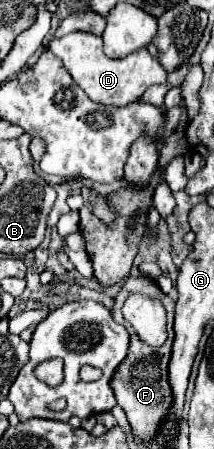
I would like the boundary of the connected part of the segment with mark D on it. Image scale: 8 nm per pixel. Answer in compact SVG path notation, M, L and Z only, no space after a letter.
M71 32L63 38L51 40L47 48L63 60L75 84L83 88L93 102L125 106L129 102L139 100L149 86L167 80L165 68L147 52L147 48L139 48L139 52L131 52L131 56L125 56L121 60L111 60L103 54L103 40L95 34Z

